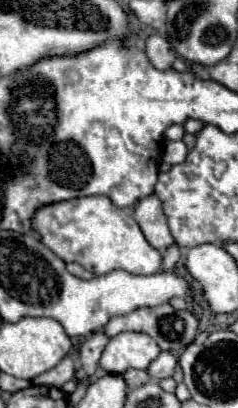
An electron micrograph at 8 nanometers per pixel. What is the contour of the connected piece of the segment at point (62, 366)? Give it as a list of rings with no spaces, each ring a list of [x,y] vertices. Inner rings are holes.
[[[65,356],[55,368],[51,368],[51,372],[43,372],[39,374],[33,384],[35,386],[53,386],[53,388],[63,388],[65,382],[69,382],[75,376],[75,364],[69,356]]]

